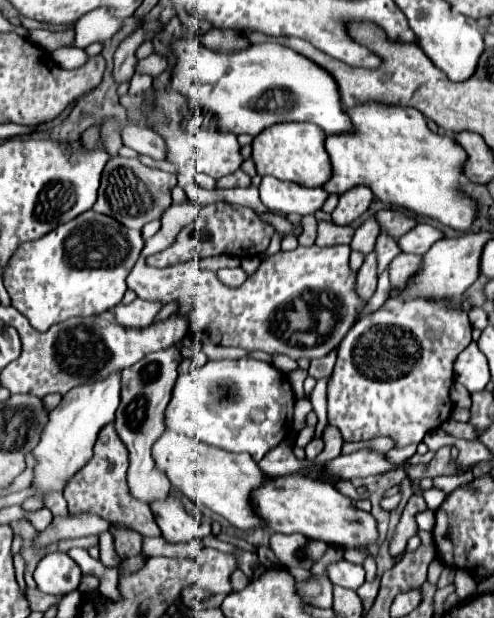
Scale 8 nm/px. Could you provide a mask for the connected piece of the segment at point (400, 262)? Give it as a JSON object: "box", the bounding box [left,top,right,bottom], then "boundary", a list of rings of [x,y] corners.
{"box":[389,253,423,289],"boundary":[[[399,253],[389,265],[391,285],[395,289],[403,289],[403,285],[407,285],[407,277],[411,277],[411,273],[415,273],[415,269],[419,269],[421,263],[423,263],[423,257],[419,257],[419,255]]]}

